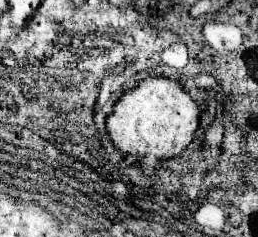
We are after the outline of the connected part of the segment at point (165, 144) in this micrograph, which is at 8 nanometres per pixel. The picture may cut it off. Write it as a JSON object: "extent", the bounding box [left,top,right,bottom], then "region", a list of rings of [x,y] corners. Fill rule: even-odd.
{"extent":[106,77,200,175],"region":[[[152,77],[152,79],[142,81],[138,87],[126,91],[116,101],[114,111],[106,119],[106,133],[122,155],[136,155],[138,159],[136,163],[142,167],[142,171],[146,175],[154,175],[164,159],[178,157],[186,149],[186,145],[194,139],[194,131],[198,129],[198,117],[200,117],[198,105],[176,81],[166,79],[166,77]]]}

